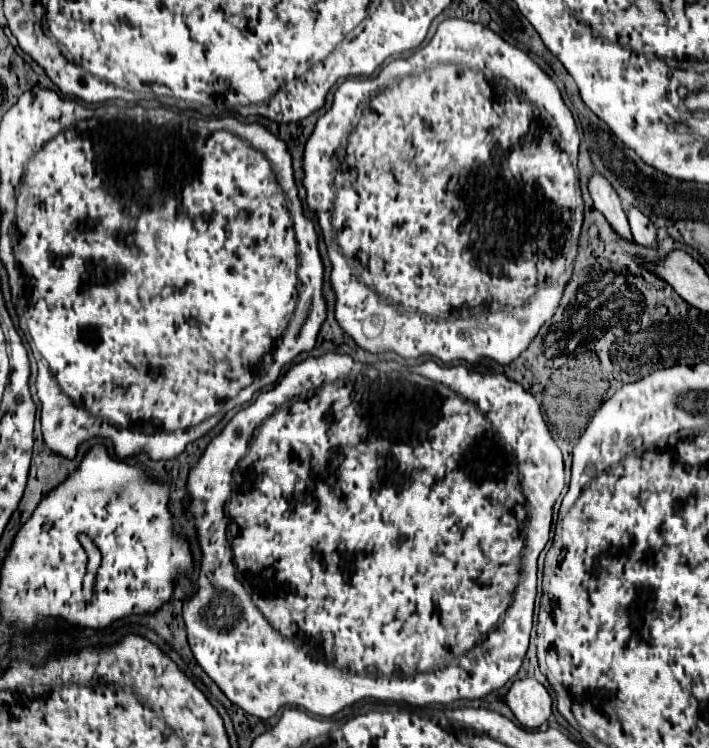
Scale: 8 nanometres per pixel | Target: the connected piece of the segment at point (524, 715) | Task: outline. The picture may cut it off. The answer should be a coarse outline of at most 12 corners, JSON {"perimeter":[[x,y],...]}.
{"perimeter":[[534,678],[516,680],[506,702],[526,728],[552,714],[548,690]]}

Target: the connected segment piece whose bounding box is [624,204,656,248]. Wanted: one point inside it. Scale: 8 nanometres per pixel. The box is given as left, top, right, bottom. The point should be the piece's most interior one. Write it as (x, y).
(644, 232)

